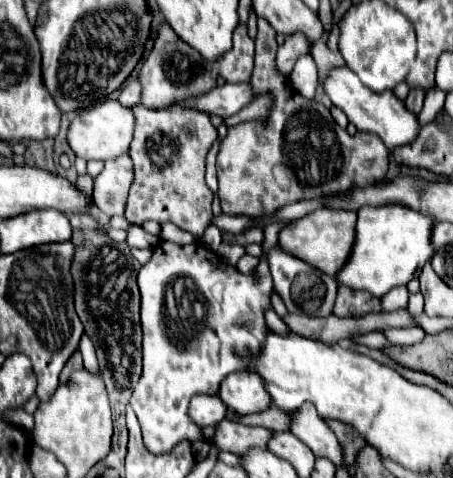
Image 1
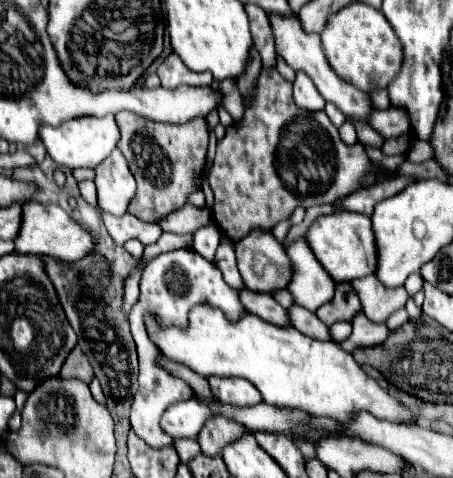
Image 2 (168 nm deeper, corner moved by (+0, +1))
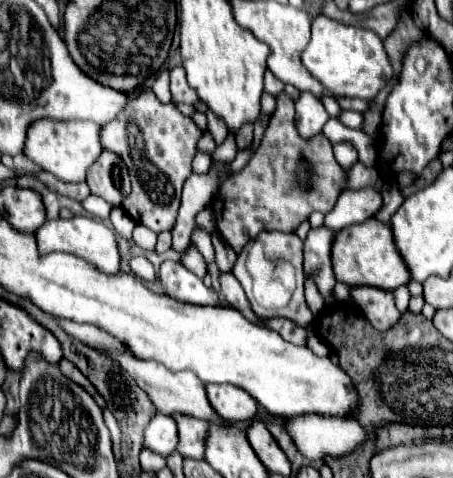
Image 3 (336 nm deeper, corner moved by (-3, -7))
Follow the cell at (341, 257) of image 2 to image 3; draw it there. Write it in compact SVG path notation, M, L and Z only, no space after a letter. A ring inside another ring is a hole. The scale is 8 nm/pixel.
M374 218L336 232L334 244L332 244L332 266L334 266L336 280L344 282L350 288L374 286L374 288L394 290L394 288L410 282L406 264L392 242L390 226L382 224Z

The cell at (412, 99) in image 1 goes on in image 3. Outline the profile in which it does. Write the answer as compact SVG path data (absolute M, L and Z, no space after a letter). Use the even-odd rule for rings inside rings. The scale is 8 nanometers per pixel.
M342 112L338 120L340 120L344 126L356 128L356 130L362 130L362 124L364 124L362 114L358 114L358 112Z

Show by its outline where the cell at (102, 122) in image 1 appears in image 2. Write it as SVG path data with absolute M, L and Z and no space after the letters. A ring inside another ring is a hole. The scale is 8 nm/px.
M111 114L103 116L103 118L81 116L81 118L67 120L61 126L41 126L39 138L45 144L45 150L53 158L55 164L71 168L71 170L75 170L75 168L95 168L115 148L117 140L119 140L119 128L117 128L115 118Z

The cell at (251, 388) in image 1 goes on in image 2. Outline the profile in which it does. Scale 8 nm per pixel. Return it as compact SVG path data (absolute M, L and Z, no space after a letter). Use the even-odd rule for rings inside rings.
M209 378L211 394L227 404L257 404L261 400L261 394L257 388L245 380L245 378Z

